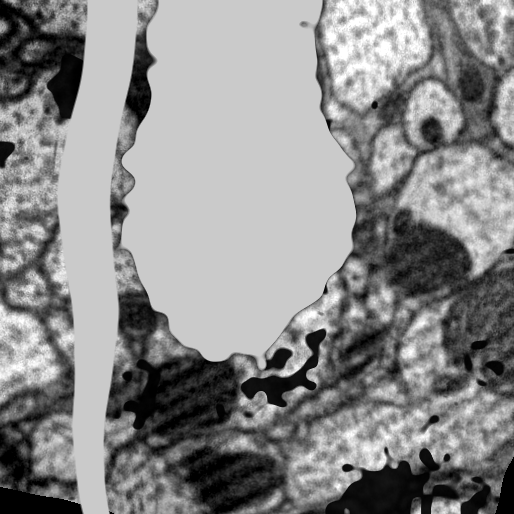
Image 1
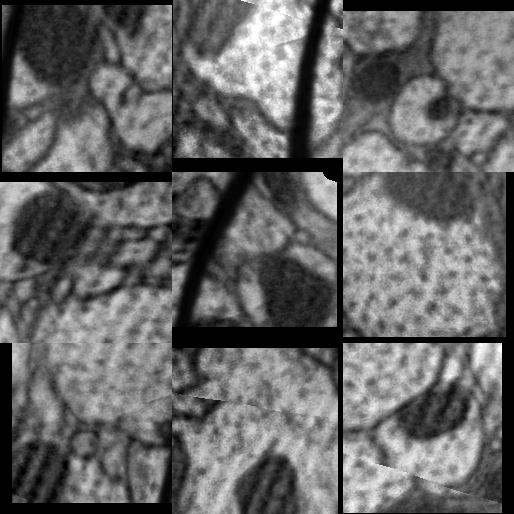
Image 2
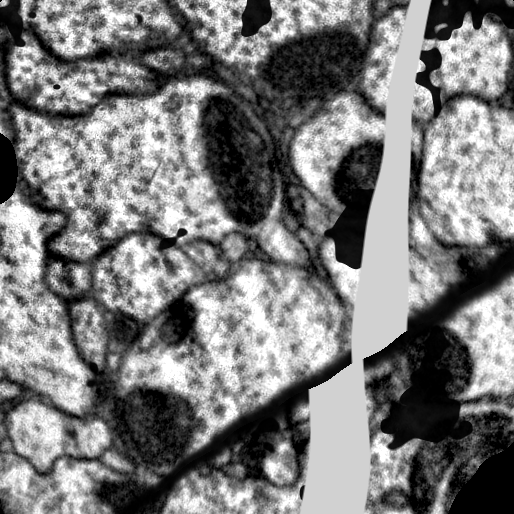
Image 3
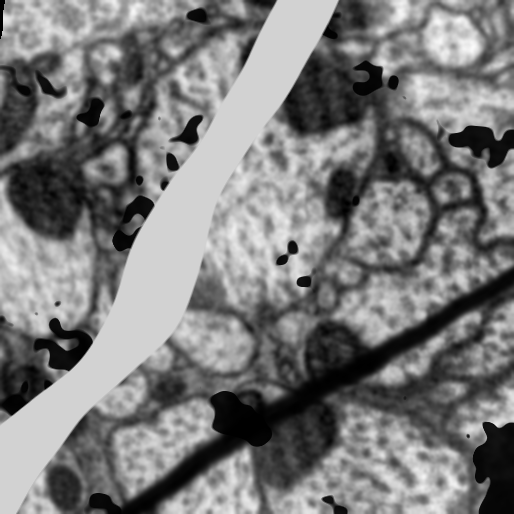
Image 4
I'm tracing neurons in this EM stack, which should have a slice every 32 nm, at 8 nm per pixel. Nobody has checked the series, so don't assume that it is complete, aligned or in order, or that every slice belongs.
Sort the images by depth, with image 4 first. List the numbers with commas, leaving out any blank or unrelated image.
4, 3, 2, 1

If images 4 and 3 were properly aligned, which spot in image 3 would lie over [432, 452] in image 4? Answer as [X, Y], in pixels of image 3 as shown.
[201, 14]

